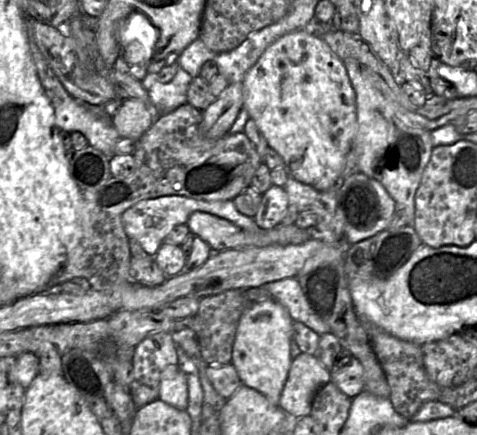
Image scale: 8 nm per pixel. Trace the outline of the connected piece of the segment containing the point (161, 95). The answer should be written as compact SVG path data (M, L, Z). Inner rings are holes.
M179 67L168 83L157 83L148 90L154 116L169 113L186 104L187 91L192 81L189 73Z

